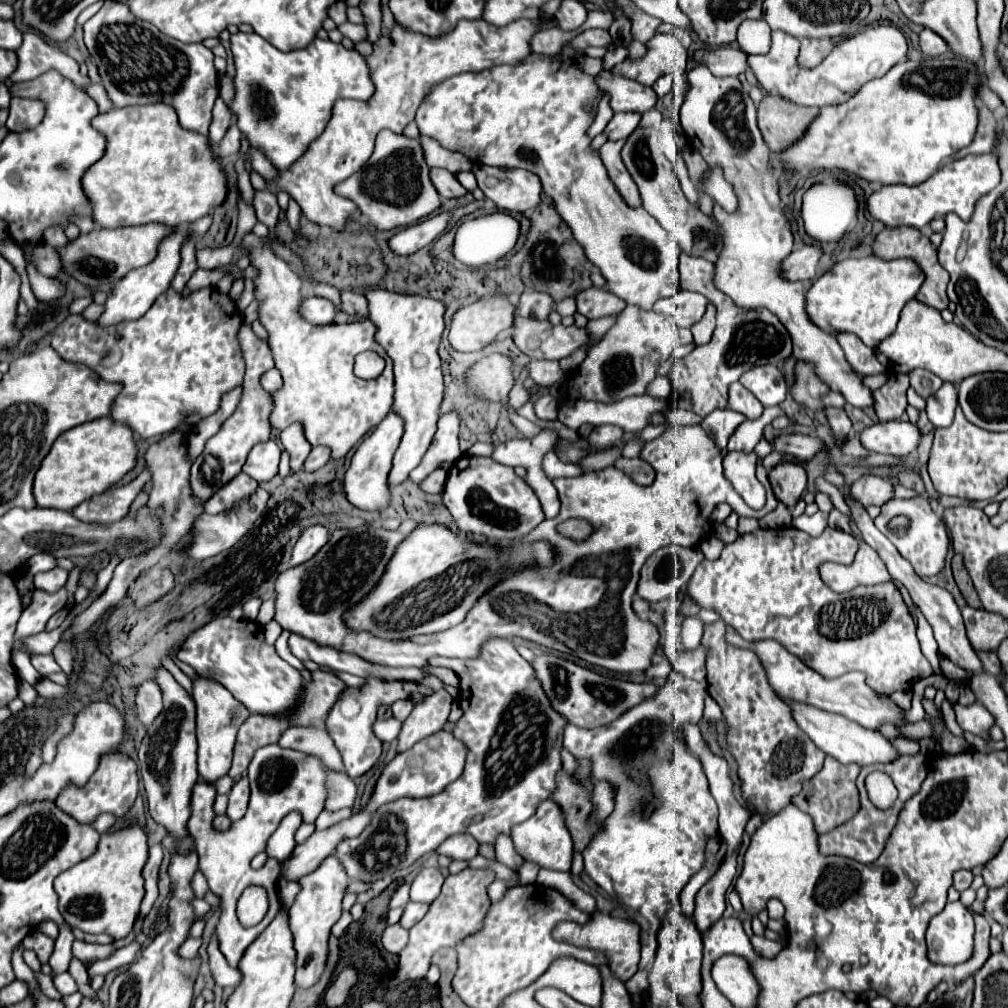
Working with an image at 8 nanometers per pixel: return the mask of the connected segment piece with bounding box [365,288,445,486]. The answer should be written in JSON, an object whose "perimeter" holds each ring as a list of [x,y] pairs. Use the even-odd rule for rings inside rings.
{"perimeter":[[[369,288],[365,292],[365,298],[369,308],[369,320],[377,326],[375,340],[393,360],[393,372],[395,372],[393,412],[403,418],[405,428],[401,444],[393,458],[393,470],[389,474],[389,484],[395,486],[401,484],[411,474],[411,470],[421,462],[423,454],[427,452],[435,436],[437,422],[441,418],[445,384],[437,348],[443,334],[445,306],[431,298],[423,298],[417,294],[397,294],[385,288]]]}

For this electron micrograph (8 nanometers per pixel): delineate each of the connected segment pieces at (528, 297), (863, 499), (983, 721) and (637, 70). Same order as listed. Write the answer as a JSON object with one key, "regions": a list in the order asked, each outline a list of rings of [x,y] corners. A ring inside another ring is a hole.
{"regions":[[[[543,292],[521,294],[517,308],[517,312],[523,314],[523,318],[539,318],[539,320],[549,320],[549,314],[553,310],[555,310],[555,300]]],[[[863,476],[850,486],[851,497],[861,503],[863,508],[875,504],[875,498],[889,498],[889,482],[879,476]]],[[[975,702],[971,706],[955,704],[953,710],[957,714],[959,726],[965,732],[971,732],[971,734],[977,734],[977,736],[983,736],[985,740],[989,740],[987,738],[987,730],[993,726],[993,716],[985,710],[983,704],[979,704],[979,702]]],[[[655,34],[647,42],[647,54],[641,60],[627,58],[623,64],[613,66],[613,74],[633,78],[641,84],[655,84],[657,78],[669,72],[677,72],[687,64],[687,50],[673,34]]]]}

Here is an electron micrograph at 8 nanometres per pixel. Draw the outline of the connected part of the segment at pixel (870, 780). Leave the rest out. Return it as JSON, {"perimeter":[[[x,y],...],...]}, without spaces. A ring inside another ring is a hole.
{"perimeter":[[[871,772],[865,778],[865,788],[867,788],[869,800],[879,810],[887,810],[889,806],[893,806],[893,800],[897,798],[897,790],[885,772]]]}

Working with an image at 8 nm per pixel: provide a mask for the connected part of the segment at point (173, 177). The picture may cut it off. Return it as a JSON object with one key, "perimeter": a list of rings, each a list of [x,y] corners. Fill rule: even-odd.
{"perimeter":[[[169,104],[125,106],[99,114],[93,126],[105,134],[107,152],[83,176],[83,188],[93,204],[93,218],[101,228],[159,222],[167,226],[191,224],[227,198],[227,176],[217,162],[207,136],[179,126]]]}

